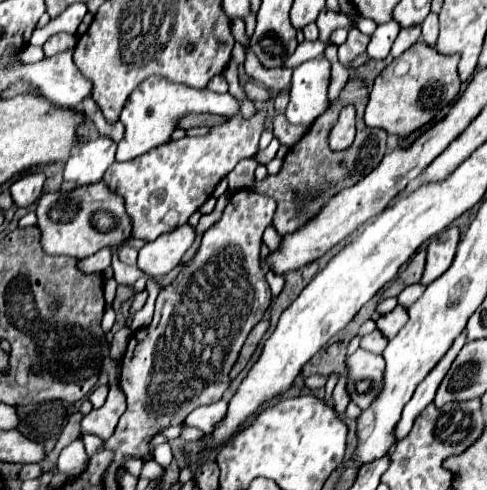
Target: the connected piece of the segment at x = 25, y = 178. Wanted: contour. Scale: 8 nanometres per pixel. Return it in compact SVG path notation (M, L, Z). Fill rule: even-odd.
M29 173L21 175L19 179L13 181L11 185L11 195L17 207L29 207L41 197L41 187L43 187L45 175L43 173Z

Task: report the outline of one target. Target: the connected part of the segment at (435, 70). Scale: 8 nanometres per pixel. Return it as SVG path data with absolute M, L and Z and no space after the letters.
M415 43L399 59L393 59L387 69L375 79L371 99L365 111L369 127L381 127L401 139L409 137L419 127L431 123L439 111L453 103L459 95L461 81L457 75L459 55L439 55L425 43Z

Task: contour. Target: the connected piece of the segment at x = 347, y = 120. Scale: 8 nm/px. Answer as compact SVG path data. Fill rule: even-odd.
M347 105L341 109L337 123L331 127L329 149L343 151L343 149L351 147L353 139L355 139L355 107Z

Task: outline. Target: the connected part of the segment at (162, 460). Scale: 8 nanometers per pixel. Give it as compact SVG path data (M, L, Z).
M165 443L165 445L157 445L157 447L155 447L155 461L157 461L163 469L167 469L167 467L169 467L171 459L173 459L173 453L171 453L171 447L169 447L167 443Z

